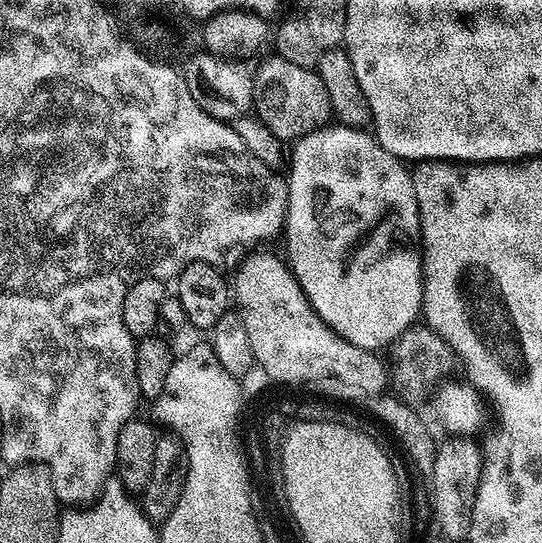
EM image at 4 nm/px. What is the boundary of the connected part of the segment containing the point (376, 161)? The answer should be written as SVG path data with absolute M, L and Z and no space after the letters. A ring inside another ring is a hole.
M327 125L321 131L313 131L311 135L306 135L293 144L292 154L288 159L289 171L290 175L288 174L286 179L288 205L286 206L284 228L284 240L286 239L284 255L288 260L290 272L296 277L300 289L308 297L312 309L337 335L352 341L352 345L360 345L366 351L378 353L389 348L394 340L399 339L409 327L415 326L422 309L422 259L420 252L422 230L420 229L420 213L416 209L416 189L412 189L411 168L403 160L388 153L388 149L381 147L377 138L369 130ZM358 275L370 276L363 283L358 283Z

